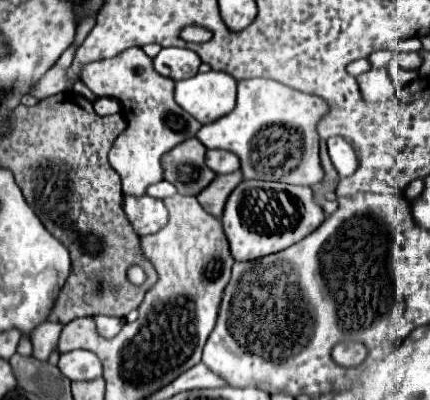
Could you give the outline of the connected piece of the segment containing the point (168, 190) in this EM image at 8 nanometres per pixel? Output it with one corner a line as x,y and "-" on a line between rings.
161,180
159,184
151,186
151,188
147,190
147,194
153,196
153,198
169,198
169,196
175,196
175,194
177,194
177,188
175,188
173,184
169,184
167,180

